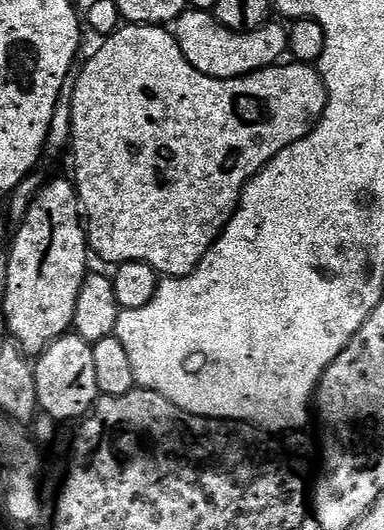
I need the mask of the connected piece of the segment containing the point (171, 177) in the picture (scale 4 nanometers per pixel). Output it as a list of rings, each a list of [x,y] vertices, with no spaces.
[[[134,24],[120,25],[107,42],[78,71],[79,79],[73,97],[71,139],[69,152],[75,157],[75,175],[73,181],[85,215],[87,244],[99,258],[118,264],[121,262],[144,262],[149,264],[160,275],[168,278],[183,278],[192,274],[197,264],[209,252],[228,220],[235,214],[239,198],[247,186],[247,179],[262,170],[272,158],[289,148],[297,140],[311,133],[316,122],[323,117],[323,109],[327,107],[327,89],[318,69],[314,65],[288,61],[288,66],[276,64],[267,66],[243,78],[214,78],[205,76],[185,60],[181,48],[177,44],[174,33],[163,26],[137,26]]]

